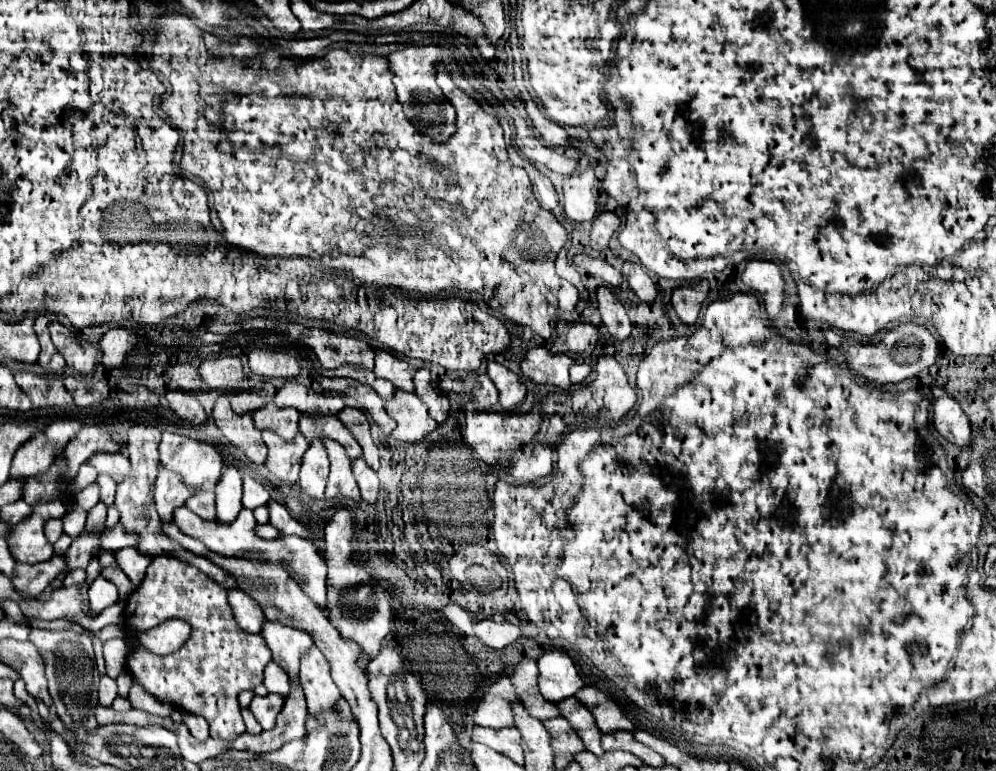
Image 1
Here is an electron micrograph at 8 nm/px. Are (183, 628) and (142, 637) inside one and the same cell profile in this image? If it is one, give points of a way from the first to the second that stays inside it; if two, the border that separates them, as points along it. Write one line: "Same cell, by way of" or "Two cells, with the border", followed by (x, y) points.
Same cell, by way of (153, 642)

